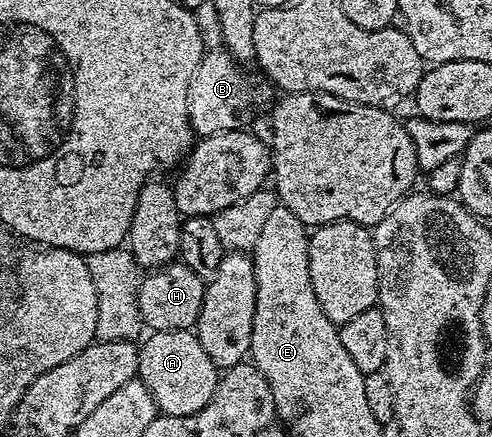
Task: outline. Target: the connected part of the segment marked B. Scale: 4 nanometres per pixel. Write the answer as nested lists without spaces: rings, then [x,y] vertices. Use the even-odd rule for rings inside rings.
[[[224,48],[207,49],[188,88],[188,116],[190,126],[199,139],[216,133],[239,129],[238,114],[246,109],[269,107],[275,101],[276,90],[261,73],[245,74],[243,67]],[[271,101],[271,102],[270,102]],[[270,102],[270,103],[269,103]]]

